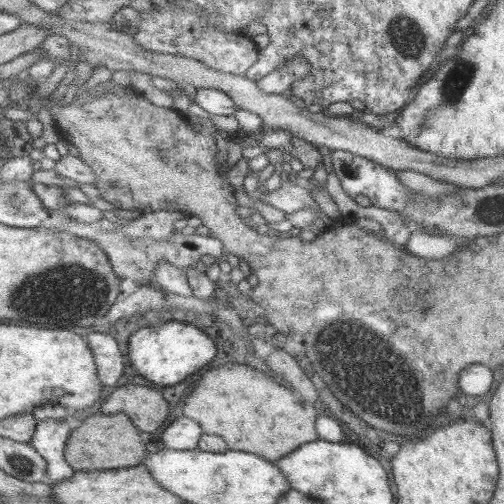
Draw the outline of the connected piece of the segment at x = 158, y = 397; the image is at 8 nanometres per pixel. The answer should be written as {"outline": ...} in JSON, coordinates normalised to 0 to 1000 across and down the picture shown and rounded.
{"outline":[[[238,766],[198,806],[198,821],[252,821],[276,855],[306,859],[339,817],[335,798],[319,778],[292,766]]]}

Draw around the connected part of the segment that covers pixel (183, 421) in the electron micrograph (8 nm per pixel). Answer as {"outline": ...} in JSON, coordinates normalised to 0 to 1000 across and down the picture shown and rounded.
{"outline":[[[365,821],[325,853],[317,879],[331,889],[369,895],[397,889],[395,881],[403,865],[399,841]]]}

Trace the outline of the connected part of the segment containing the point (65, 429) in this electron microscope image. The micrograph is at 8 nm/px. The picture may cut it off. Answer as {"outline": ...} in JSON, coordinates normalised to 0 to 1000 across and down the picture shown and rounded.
{"outline":[[[97,831],[77,837],[69,867],[60,879],[91,909],[101,958],[137,952],[151,937],[131,911],[141,861],[141,841],[133,833]]]}

